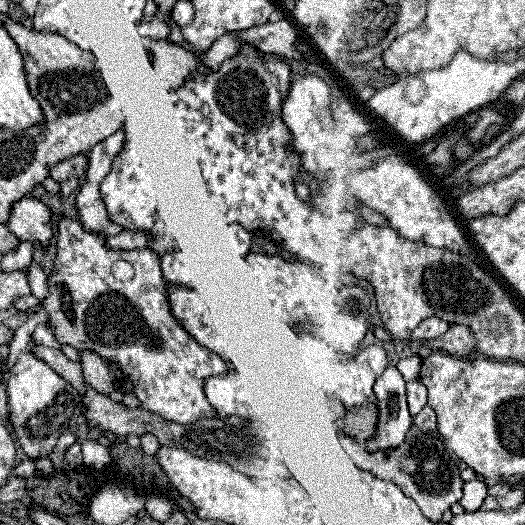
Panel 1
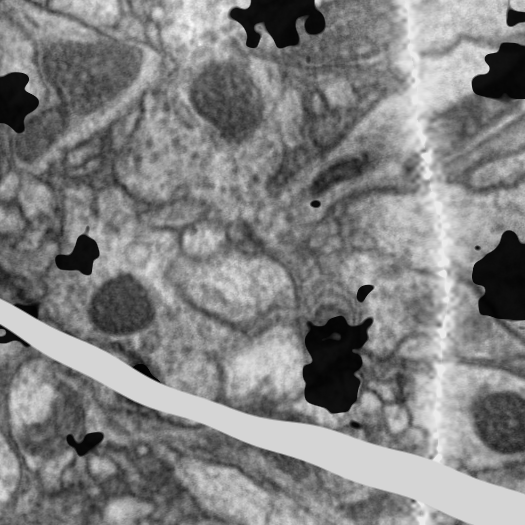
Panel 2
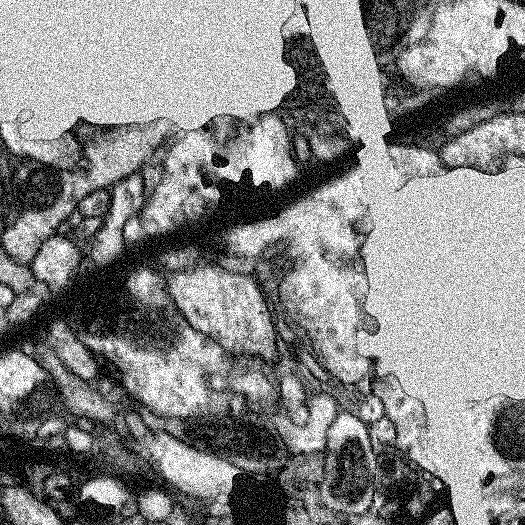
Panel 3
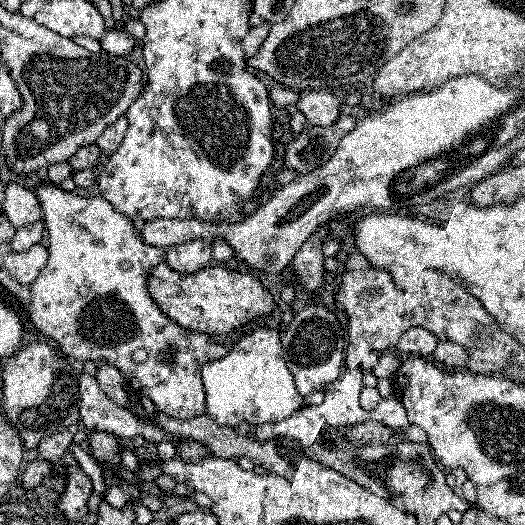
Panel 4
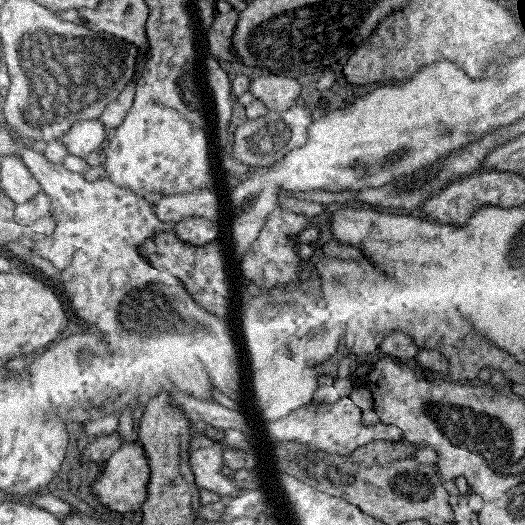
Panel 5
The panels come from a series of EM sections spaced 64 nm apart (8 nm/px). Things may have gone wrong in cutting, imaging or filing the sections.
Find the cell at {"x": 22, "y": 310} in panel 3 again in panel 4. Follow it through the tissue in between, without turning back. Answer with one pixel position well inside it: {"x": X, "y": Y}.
{"x": 31, "y": 234}

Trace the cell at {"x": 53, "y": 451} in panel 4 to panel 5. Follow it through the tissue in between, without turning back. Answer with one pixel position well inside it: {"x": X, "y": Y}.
{"x": 105, "y": 425}

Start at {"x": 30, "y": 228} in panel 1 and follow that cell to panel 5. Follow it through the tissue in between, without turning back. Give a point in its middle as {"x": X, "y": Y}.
{"x": 18, "y": 183}

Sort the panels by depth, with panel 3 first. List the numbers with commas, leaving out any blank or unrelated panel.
3, 1, 2, 4, 5

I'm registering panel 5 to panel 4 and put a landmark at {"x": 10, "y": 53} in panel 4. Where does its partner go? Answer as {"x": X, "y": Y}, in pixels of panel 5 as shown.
{"x": 7, "y": 33}

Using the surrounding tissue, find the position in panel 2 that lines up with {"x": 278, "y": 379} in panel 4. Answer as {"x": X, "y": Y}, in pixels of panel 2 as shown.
{"x": 295, "y": 357}

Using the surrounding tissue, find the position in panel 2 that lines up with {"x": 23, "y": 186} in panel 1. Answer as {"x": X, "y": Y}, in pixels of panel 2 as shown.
{"x": 39, "y": 171}

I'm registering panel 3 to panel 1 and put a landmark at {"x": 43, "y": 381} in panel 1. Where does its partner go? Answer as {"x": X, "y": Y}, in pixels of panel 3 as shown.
{"x": 21, "y": 369}

